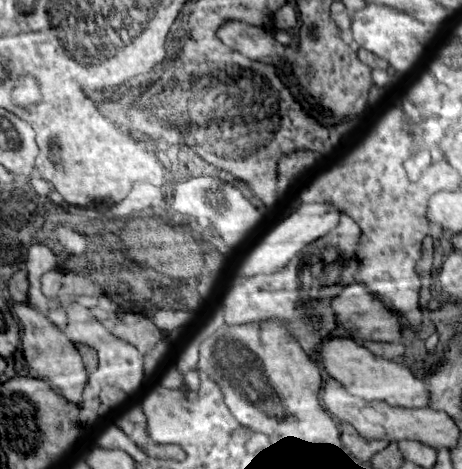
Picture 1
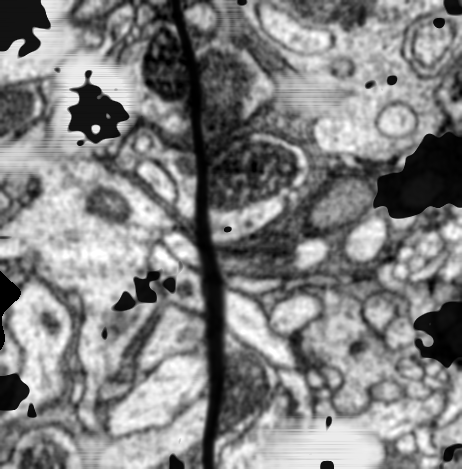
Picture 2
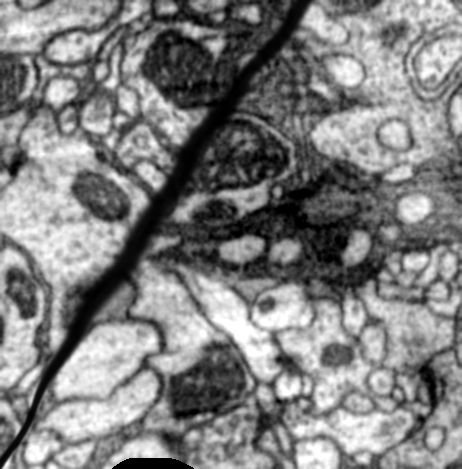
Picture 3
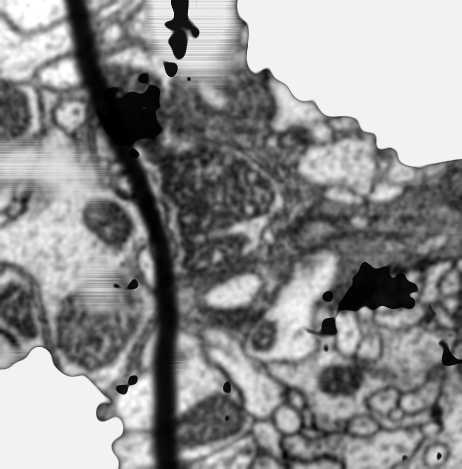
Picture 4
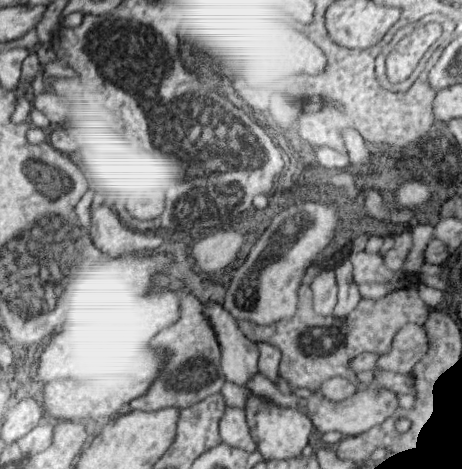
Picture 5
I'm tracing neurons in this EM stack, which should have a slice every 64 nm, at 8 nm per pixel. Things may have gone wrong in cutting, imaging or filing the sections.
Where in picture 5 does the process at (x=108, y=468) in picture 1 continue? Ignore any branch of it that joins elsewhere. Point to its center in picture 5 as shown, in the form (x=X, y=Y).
(x=280, y=432)

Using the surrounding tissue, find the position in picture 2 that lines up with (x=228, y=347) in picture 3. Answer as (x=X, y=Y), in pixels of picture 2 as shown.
(x=254, y=357)

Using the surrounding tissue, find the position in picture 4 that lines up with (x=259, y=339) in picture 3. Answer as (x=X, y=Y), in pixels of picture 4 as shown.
(x=253, y=372)

